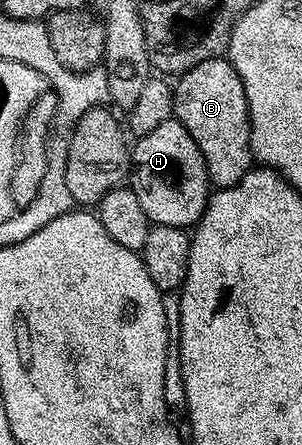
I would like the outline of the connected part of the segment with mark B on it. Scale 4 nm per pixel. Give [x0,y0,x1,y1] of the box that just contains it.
[173,57,252,189]

